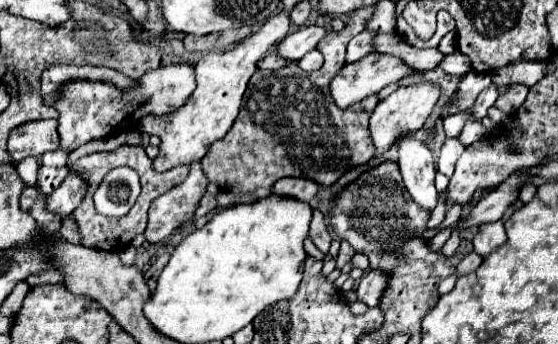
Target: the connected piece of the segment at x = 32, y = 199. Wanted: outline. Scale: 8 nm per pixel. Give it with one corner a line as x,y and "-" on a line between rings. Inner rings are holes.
26,187
20,195
20,207
22,211
28,211
32,219
36,219
44,231
58,233
60,229
60,219
54,219
50,211
46,211
46,197
38,193
36,187

